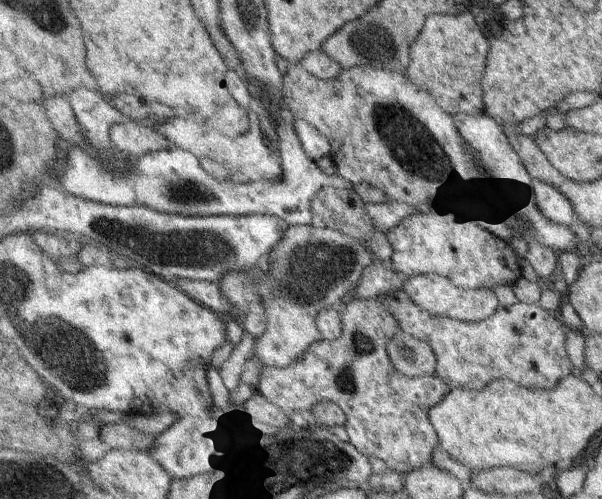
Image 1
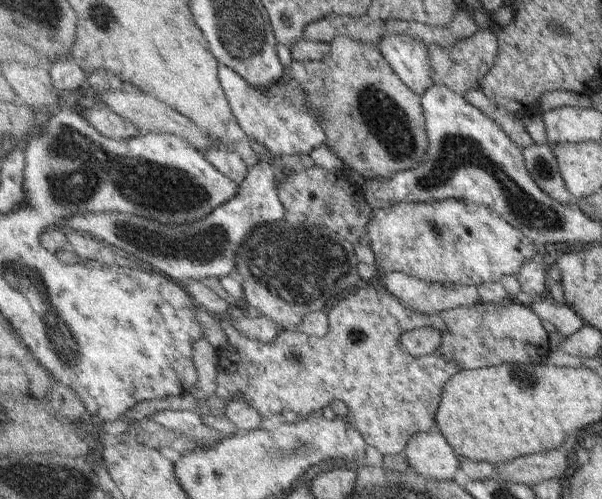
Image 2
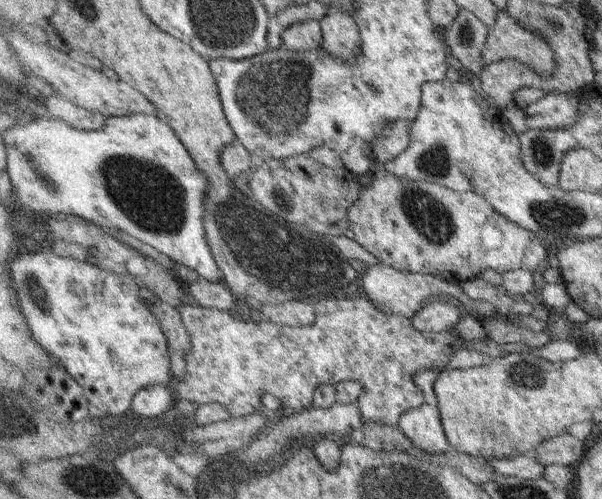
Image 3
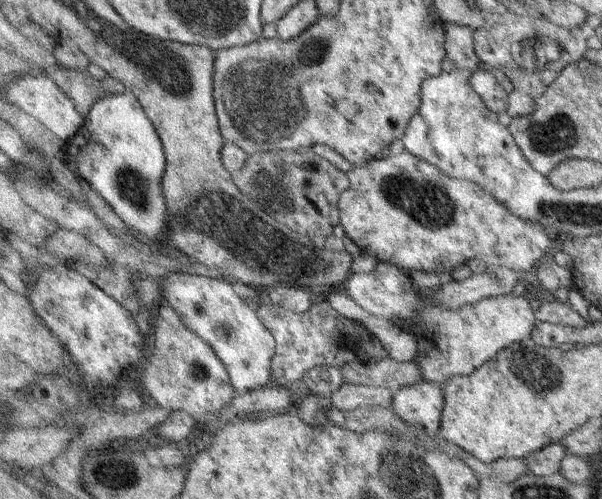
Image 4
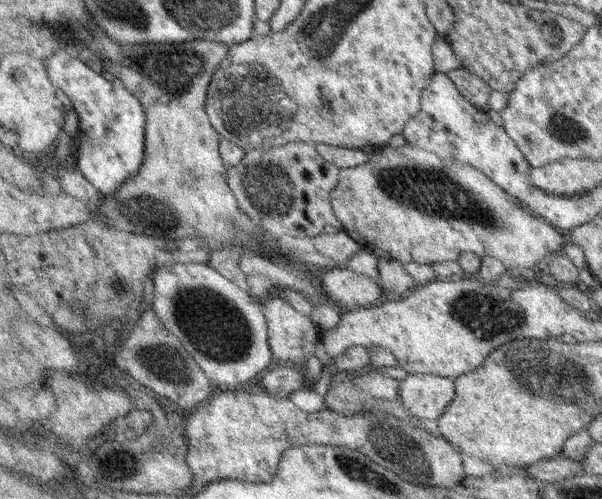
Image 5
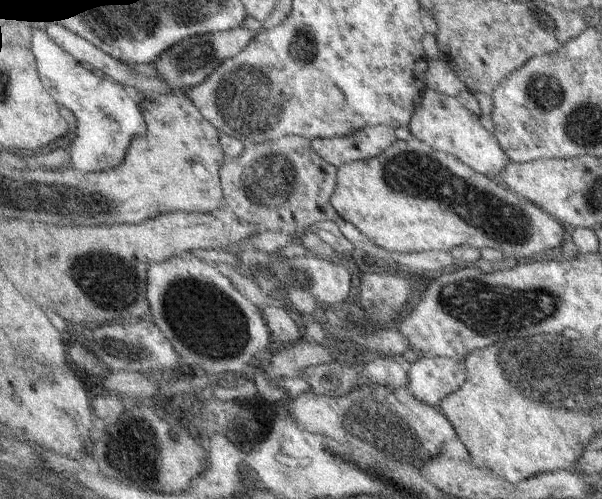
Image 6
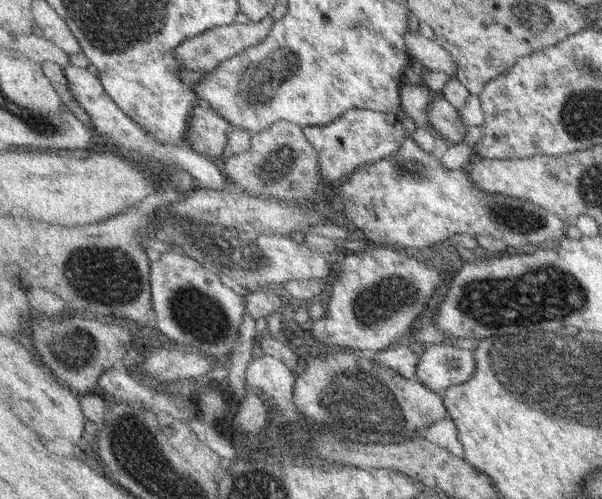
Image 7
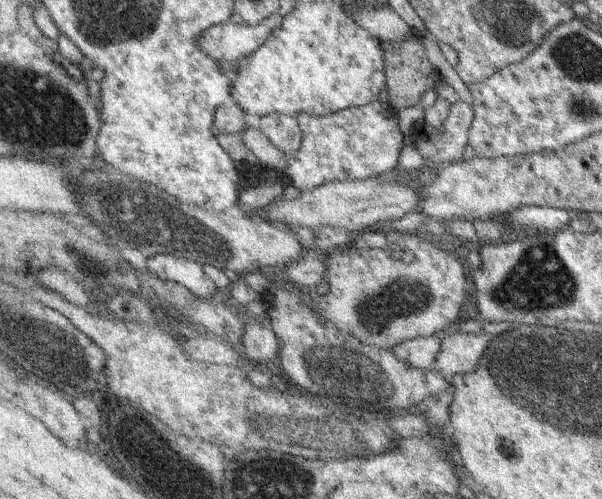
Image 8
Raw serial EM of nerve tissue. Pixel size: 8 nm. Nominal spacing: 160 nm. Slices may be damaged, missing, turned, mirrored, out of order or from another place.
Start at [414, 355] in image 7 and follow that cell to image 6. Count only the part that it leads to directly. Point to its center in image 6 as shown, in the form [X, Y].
[391, 371]

